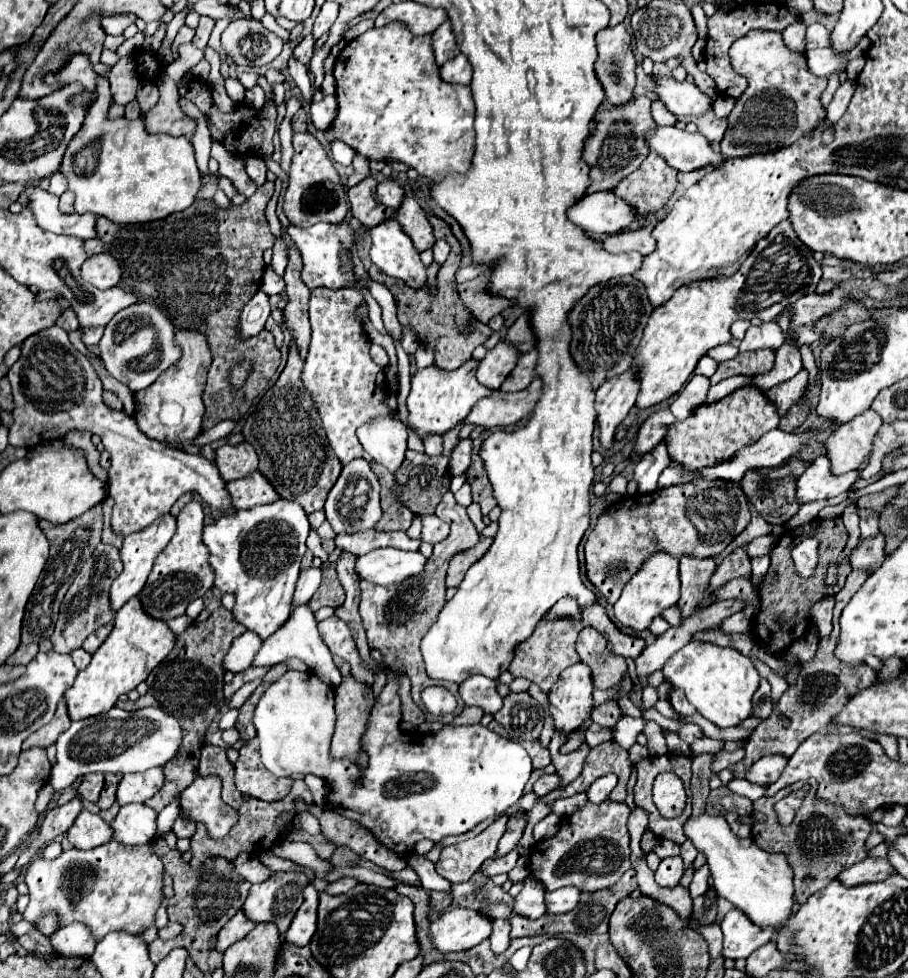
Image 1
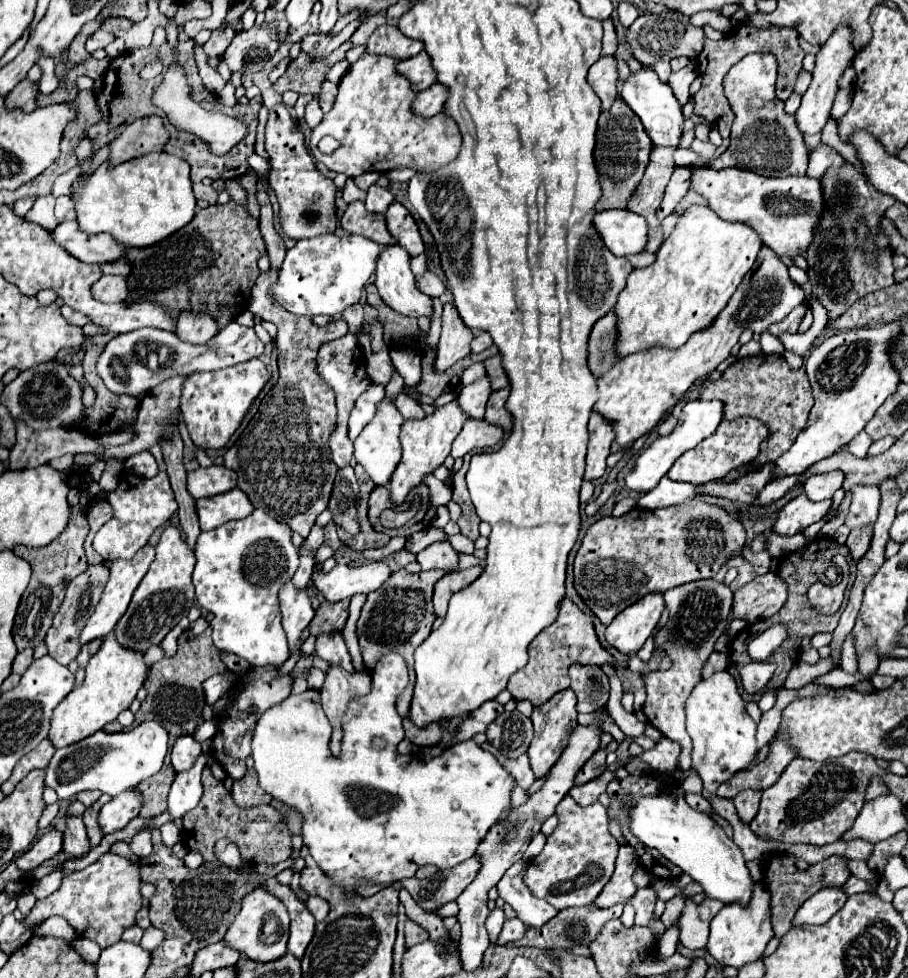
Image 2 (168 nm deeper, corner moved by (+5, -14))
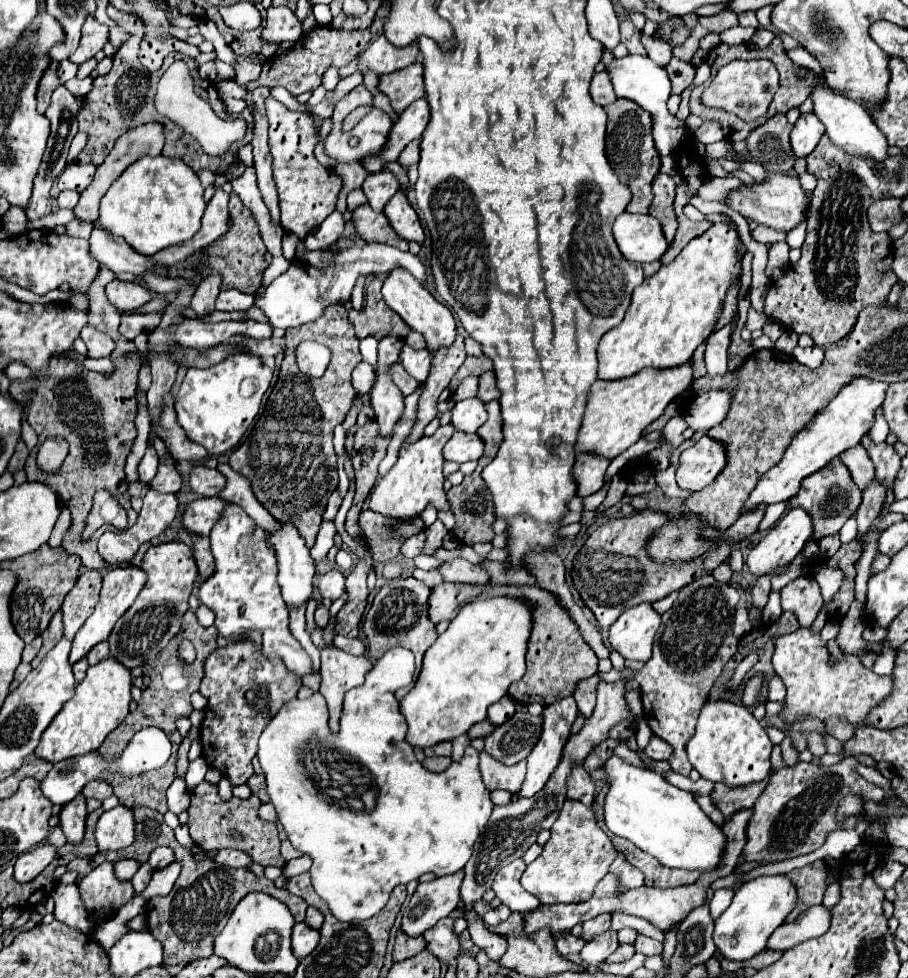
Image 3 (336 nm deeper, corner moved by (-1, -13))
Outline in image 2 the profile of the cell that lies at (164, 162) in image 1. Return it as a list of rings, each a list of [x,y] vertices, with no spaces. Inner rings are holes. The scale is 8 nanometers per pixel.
[[[150,153],[108,169],[102,163],[90,177],[82,175],[74,185],[78,225],[88,233],[110,233],[126,247],[150,247],[192,221],[196,199],[192,193],[190,165],[168,153]]]

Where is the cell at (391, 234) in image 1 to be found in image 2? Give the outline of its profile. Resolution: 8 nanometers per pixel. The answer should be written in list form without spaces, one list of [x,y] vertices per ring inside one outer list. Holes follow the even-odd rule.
[[[400,245],[384,247],[378,259],[374,285],[378,287],[382,301],[400,315],[432,319],[432,299],[416,291],[416,279],[410,271],[410,255]]]

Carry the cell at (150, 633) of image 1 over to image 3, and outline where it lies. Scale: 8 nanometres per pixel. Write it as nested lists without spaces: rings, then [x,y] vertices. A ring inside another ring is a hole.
[[[112,656],[90,666],[86,678],[76,686],[76,694],[62,706],[58,718],[50,722],[50,730],[46,730],[34,754],[48,762],[60,762],[100,748],[104,738],[128,716],[128,706],[132,702],[130,690],[132,672],[126,670],[126,666],[120,666],[120,662],[114,662]]]

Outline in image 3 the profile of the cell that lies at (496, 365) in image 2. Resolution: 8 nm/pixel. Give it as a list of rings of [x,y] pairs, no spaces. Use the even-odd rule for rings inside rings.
[[[488,370],[486,374],[480,376],[480,390],[476,394],[478,398],[482,398],[482,402],[490,402],[494,398],[500,398],[500,390],[496,386],[496,378],[494,378],[494,370]]]

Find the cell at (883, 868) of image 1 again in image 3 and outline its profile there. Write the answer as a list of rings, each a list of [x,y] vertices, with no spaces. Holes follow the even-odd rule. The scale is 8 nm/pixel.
[[[818,904],[810,910],[804,910],[794,922],[782,924],[768,940],[772,950],[788,950],[796,944],[822,936],[830,928],[830,908]]]

